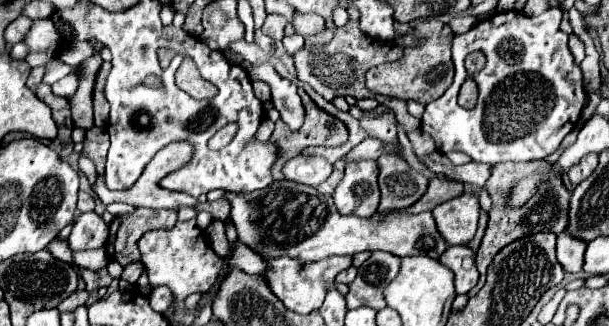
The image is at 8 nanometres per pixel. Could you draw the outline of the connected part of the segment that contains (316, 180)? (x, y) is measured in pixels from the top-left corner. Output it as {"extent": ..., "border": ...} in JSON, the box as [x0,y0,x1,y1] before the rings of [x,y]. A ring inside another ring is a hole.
{"extent":[284,157,332,187],"border":[[[294,157],[284,167],[284,177],[302,185],[318,187],[332,173],[332,165],[324,157]]]}

